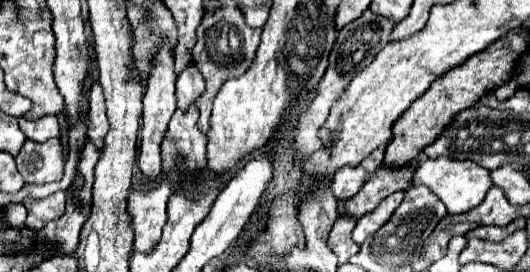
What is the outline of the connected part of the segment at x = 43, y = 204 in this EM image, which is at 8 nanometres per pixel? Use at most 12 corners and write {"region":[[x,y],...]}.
{"region":[[66,193],[46,199],[26,199],[26,227],[42,229],[60,219]]}

